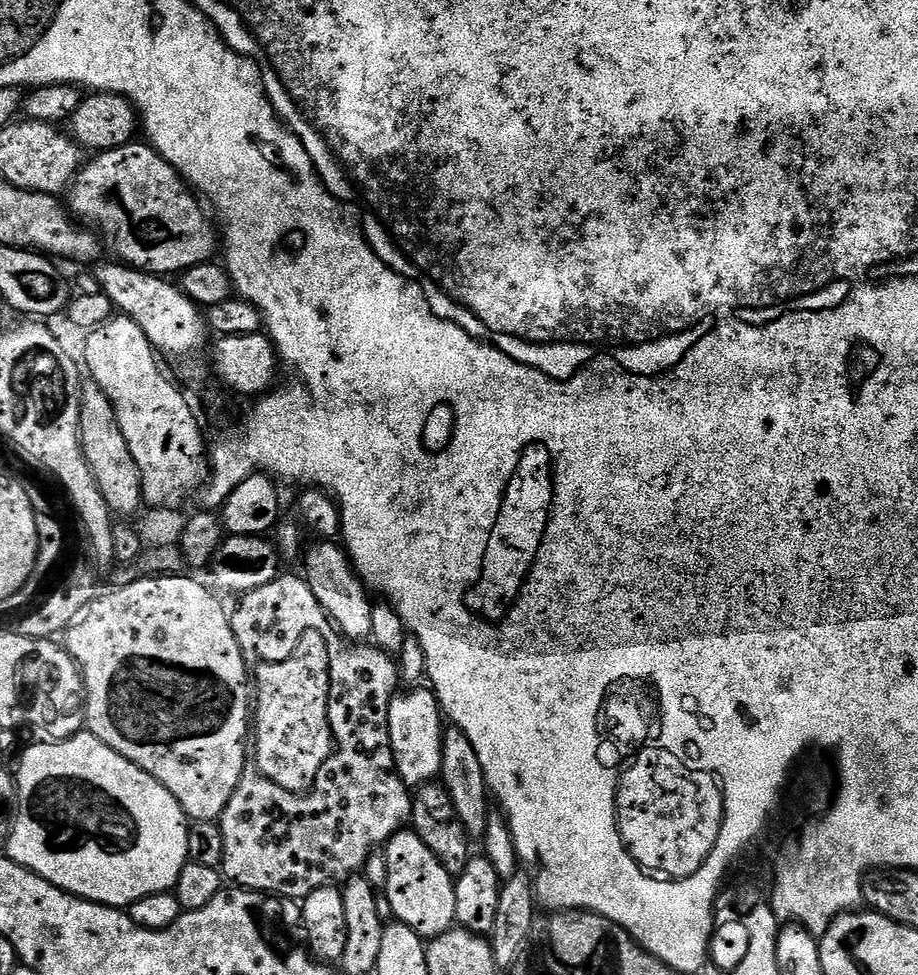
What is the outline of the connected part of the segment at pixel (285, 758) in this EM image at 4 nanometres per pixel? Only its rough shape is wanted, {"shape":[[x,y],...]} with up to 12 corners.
{"shape":[[326,638],[254,683],[257,769],[311,789],[335,747]]}

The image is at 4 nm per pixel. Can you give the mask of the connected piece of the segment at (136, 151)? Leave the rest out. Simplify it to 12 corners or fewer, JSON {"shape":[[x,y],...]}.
{"shape":[[147,142],[67,196],[112,256],[167,277],[217,255],[201,197]]}

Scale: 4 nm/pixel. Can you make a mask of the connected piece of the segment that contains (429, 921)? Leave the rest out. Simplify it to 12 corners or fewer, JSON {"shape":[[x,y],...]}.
{"shape":[[411,830],[389,838],[384,892],[422,938],[456,924],[454,877]]}

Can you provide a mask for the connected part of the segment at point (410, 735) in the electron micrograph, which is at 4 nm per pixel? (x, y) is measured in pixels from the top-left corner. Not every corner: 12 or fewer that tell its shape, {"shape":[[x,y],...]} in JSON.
{"shape":[[428,686],[389,704],[401,782],[431,784],[442,770],[446,727]]}

